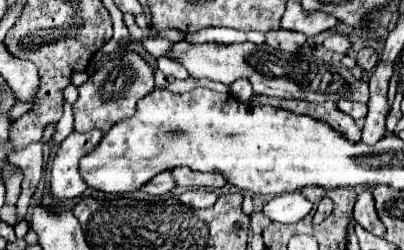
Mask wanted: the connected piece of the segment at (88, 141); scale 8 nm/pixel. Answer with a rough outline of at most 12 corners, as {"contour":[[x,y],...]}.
{"contour":[[100,129],[72,131],[52,163],[52,195],[86,191],[80,159],[100,143]]}

